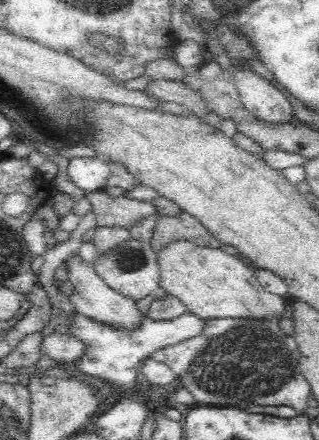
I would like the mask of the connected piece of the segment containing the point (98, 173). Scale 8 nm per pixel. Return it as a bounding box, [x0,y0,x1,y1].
[68,156,110,192]

